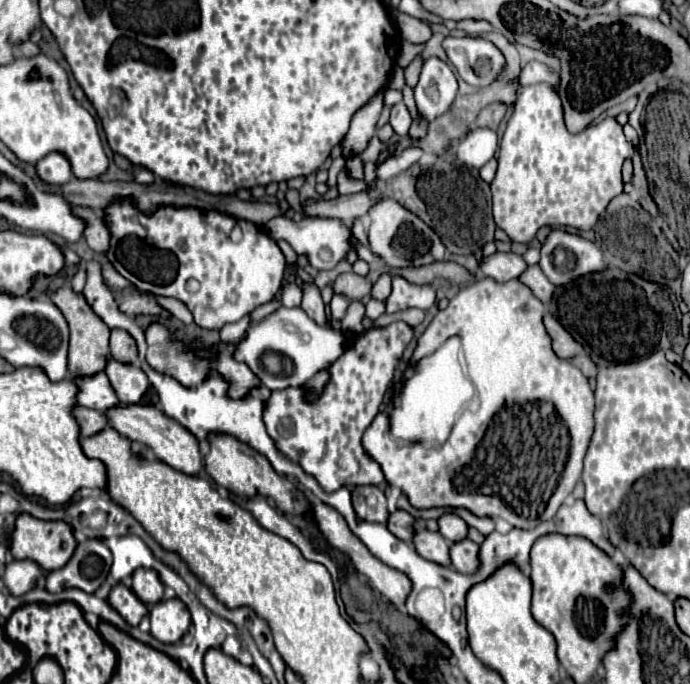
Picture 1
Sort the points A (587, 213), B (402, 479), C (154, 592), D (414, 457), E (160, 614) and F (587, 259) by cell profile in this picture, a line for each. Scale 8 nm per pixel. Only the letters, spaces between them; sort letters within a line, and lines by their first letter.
A
B D
C
E
F

